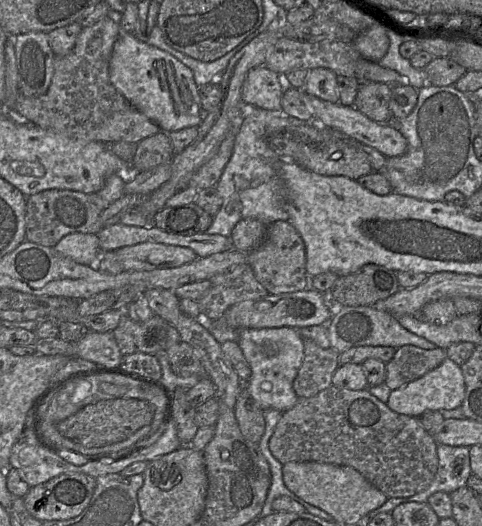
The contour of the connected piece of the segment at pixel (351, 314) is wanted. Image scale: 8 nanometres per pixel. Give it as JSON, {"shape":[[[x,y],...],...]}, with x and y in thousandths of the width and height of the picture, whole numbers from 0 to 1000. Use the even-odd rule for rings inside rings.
{"shape":[[[772,580],[703,582],[678,614],[687,660],[703,673],[739,658],[809,658],[820,663],[838,656],[857,656],[876,663],[900,663],[907,658],[842,624],[811,597],[790,591]]]}

